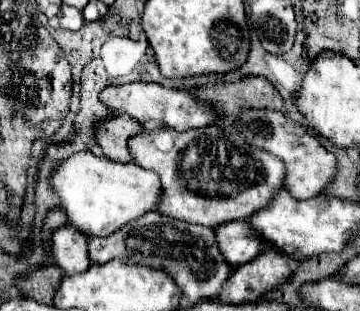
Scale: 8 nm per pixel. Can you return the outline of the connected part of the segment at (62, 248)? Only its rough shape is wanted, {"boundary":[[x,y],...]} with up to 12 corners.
{"boundary":[[70,225],[52,233],[50,255],[64,275],[90,267],[88,239]]}

